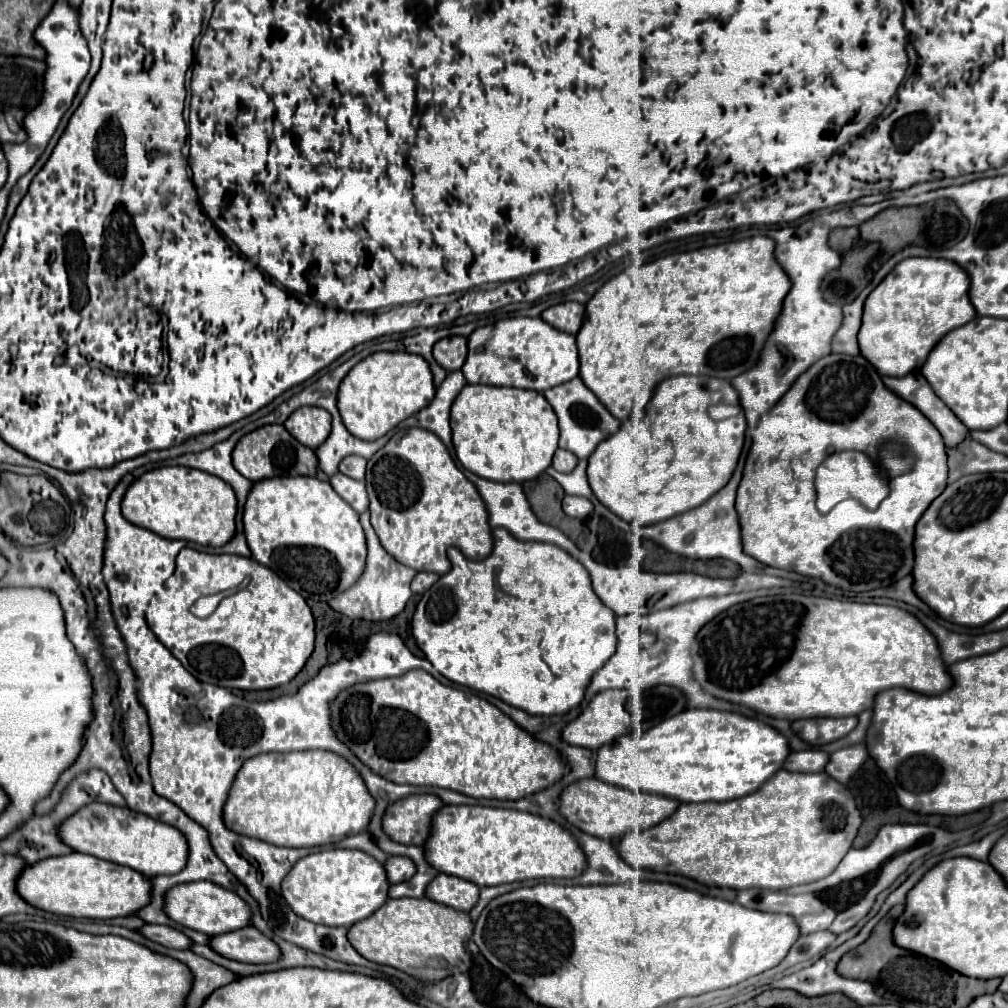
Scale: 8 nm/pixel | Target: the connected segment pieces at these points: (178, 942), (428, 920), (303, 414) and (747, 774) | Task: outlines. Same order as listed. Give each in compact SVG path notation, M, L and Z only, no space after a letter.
M146 924L144 928L140 928L140 932L142 932L146 938L150 938L150 940L154 940L154 942L166 946L166 948L188 950L188 948L194 944L186 934L182 934L180 930L170 928L170 926L158 926L158 924L150 926L150 924Z
M430 898L388 900L370 918L350 926L350 944L368 960L394 966L424 982L442 980L456 972L468 972L472 954L466 942L472 938L474 922L468 912L446 908Z
M302 406L284 422L286 430L304 446L316 450L330 436L330 412L314 406Z
M688 708L682 714L678 714L678 718L666 718L666 722L660 722L648 732L626 734L598 748L596 776L608 784L618 784L622 788L630 788L636 792L670 796L678 802L724 802L758 790L784 766L788 754L790 746L786 736L782 736L776 728L758 718L746 718L738 712Z

